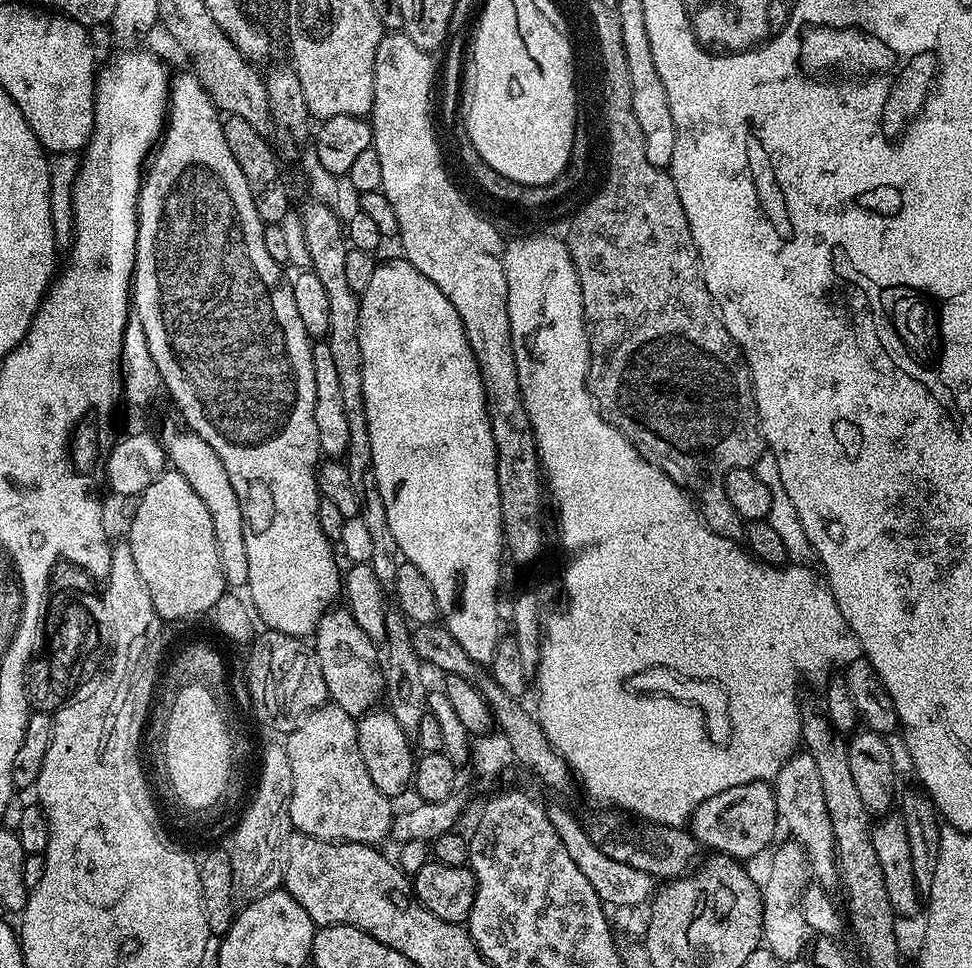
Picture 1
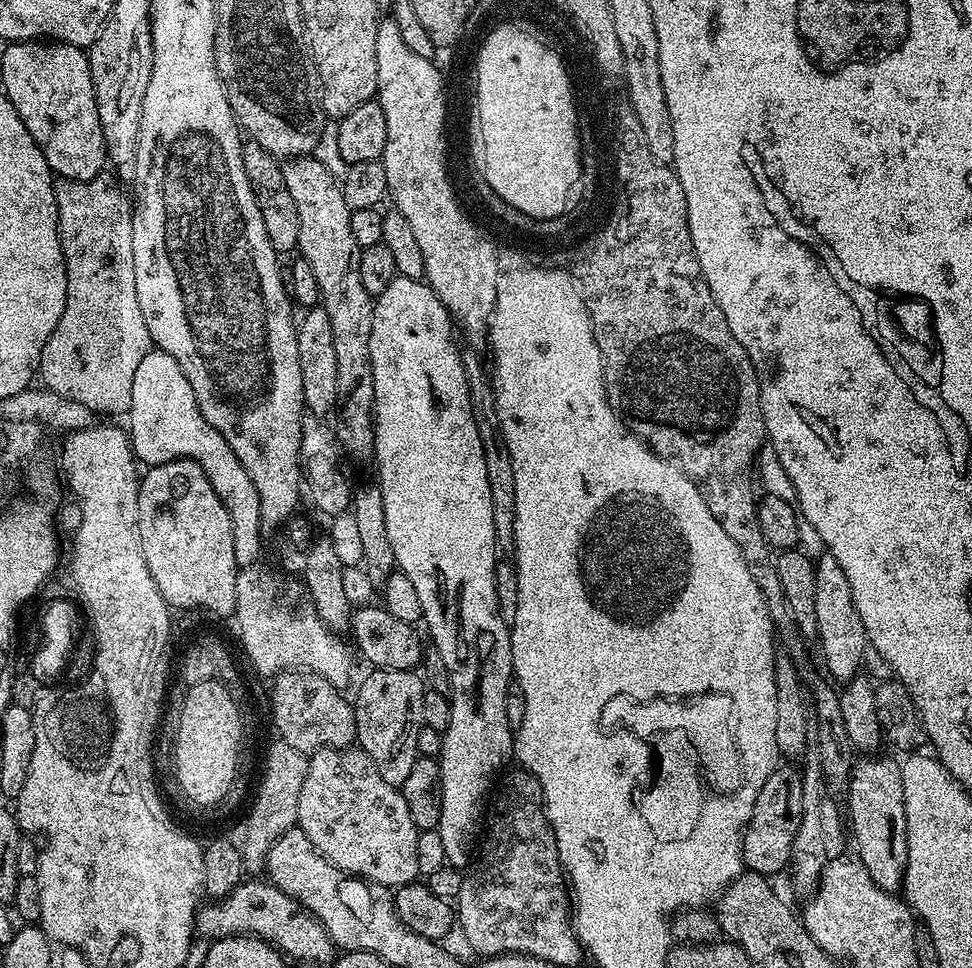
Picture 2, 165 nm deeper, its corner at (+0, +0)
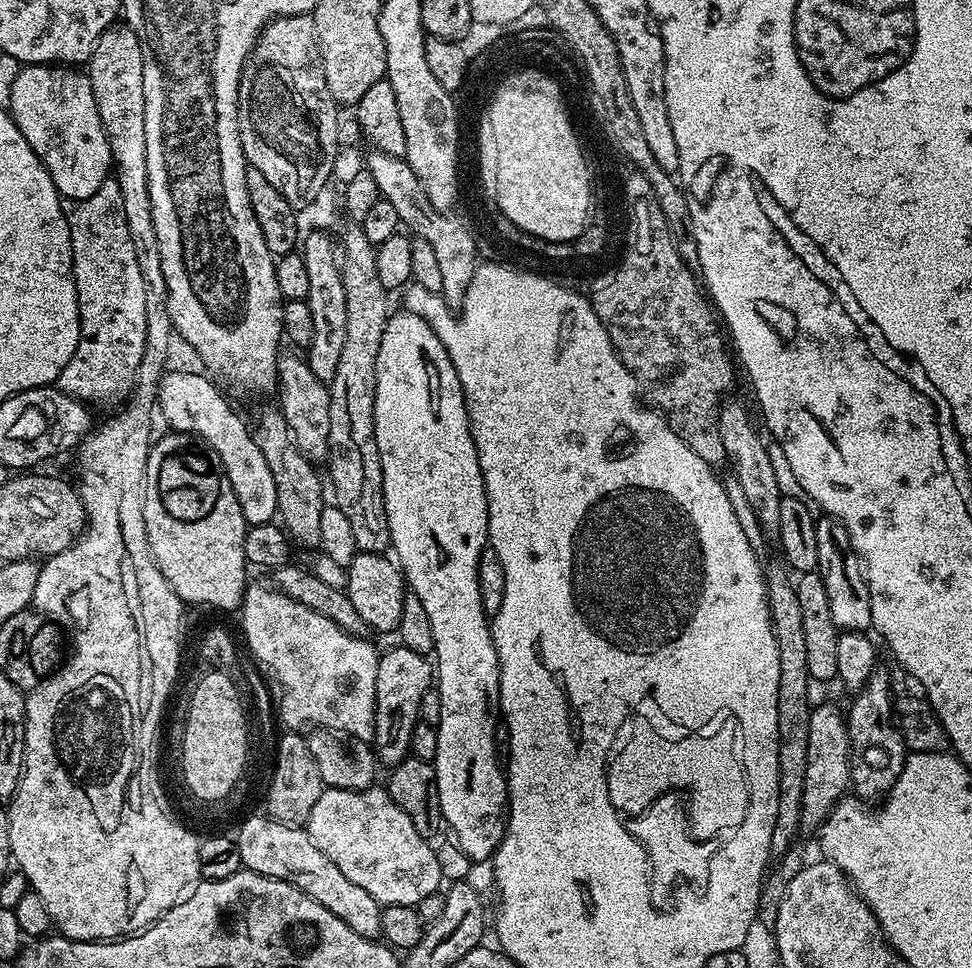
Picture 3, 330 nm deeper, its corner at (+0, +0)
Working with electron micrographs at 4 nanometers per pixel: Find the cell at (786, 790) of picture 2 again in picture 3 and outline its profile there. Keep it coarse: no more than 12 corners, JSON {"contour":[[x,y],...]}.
{"contour":[[845,713],[809,714],[800,816],[815,833],[852,783]]}

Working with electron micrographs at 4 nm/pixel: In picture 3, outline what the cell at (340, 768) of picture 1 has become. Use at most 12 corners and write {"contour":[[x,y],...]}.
{"contour":[[325,787],[306,830],[382,906],[441,891],[387,787]]}

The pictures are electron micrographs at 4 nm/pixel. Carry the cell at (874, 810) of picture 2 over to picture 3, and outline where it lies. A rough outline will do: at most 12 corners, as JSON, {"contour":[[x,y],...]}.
{"contour":[[887,667],[846,708],[850,788],[888,795],[906,759]]}

